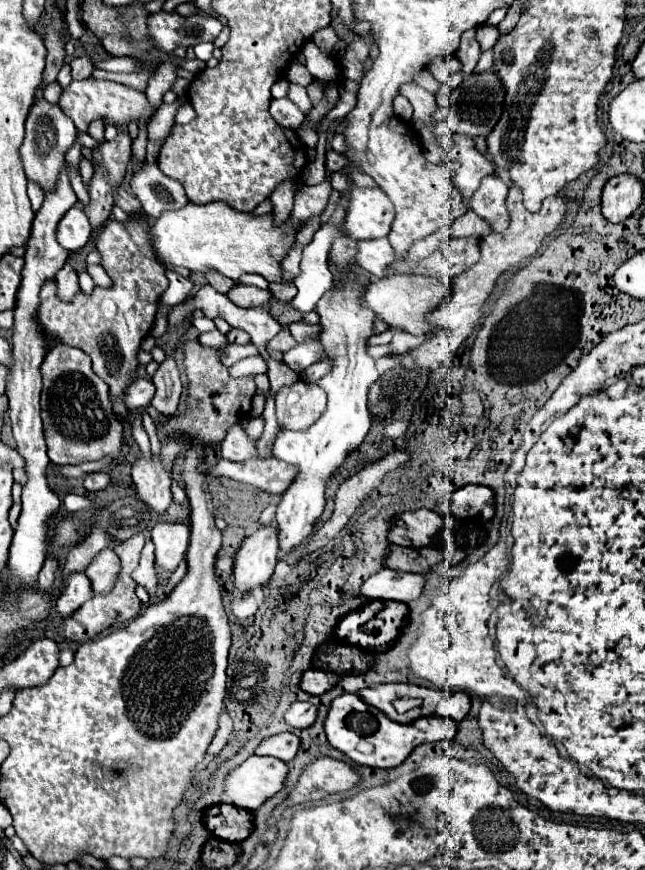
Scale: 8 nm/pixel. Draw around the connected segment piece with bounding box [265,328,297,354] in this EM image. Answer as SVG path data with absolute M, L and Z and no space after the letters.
M283 328L273 340L269 340L267 342L267 346L265 346L265 350L277 350L277 352L287 352L287 350L291 350L293 346L295 346L297 342L293 340L293 336L291 336L291 332L287 330L287 328Z

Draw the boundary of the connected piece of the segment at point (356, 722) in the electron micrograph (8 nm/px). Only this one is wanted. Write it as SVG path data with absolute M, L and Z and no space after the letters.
M343 694L335 698L325 718L325 734L329 744L349 756L355 764L369 768L395 768L409 756L415 746L449 740L455 736L455 730L457 724L441 716L427 716L411 724L397 724L389 720L381 710L365 704L357 694Z

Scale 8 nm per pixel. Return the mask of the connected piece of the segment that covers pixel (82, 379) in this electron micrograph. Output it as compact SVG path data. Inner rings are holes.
M57 344L45 356L41 364L43 374L43 390L41 390L41 418L43 418L43 432L47 442L47 456L55 464L83 464L93 460L103 460L111 456L117 460L123 452L123 422L119 414L113 410L109 398L109 386L91 370L91 358L73 346Z

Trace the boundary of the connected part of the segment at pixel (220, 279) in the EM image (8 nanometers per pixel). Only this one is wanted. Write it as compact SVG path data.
M209 272L209 274L205 274L205 278L207 278L207 282L217 290L217 292L223 292L223 294L227 294L231 288L233 288L233 280L229 280L229 278L225 278L225 276L221 276L221 274L215 274L215 272Z

